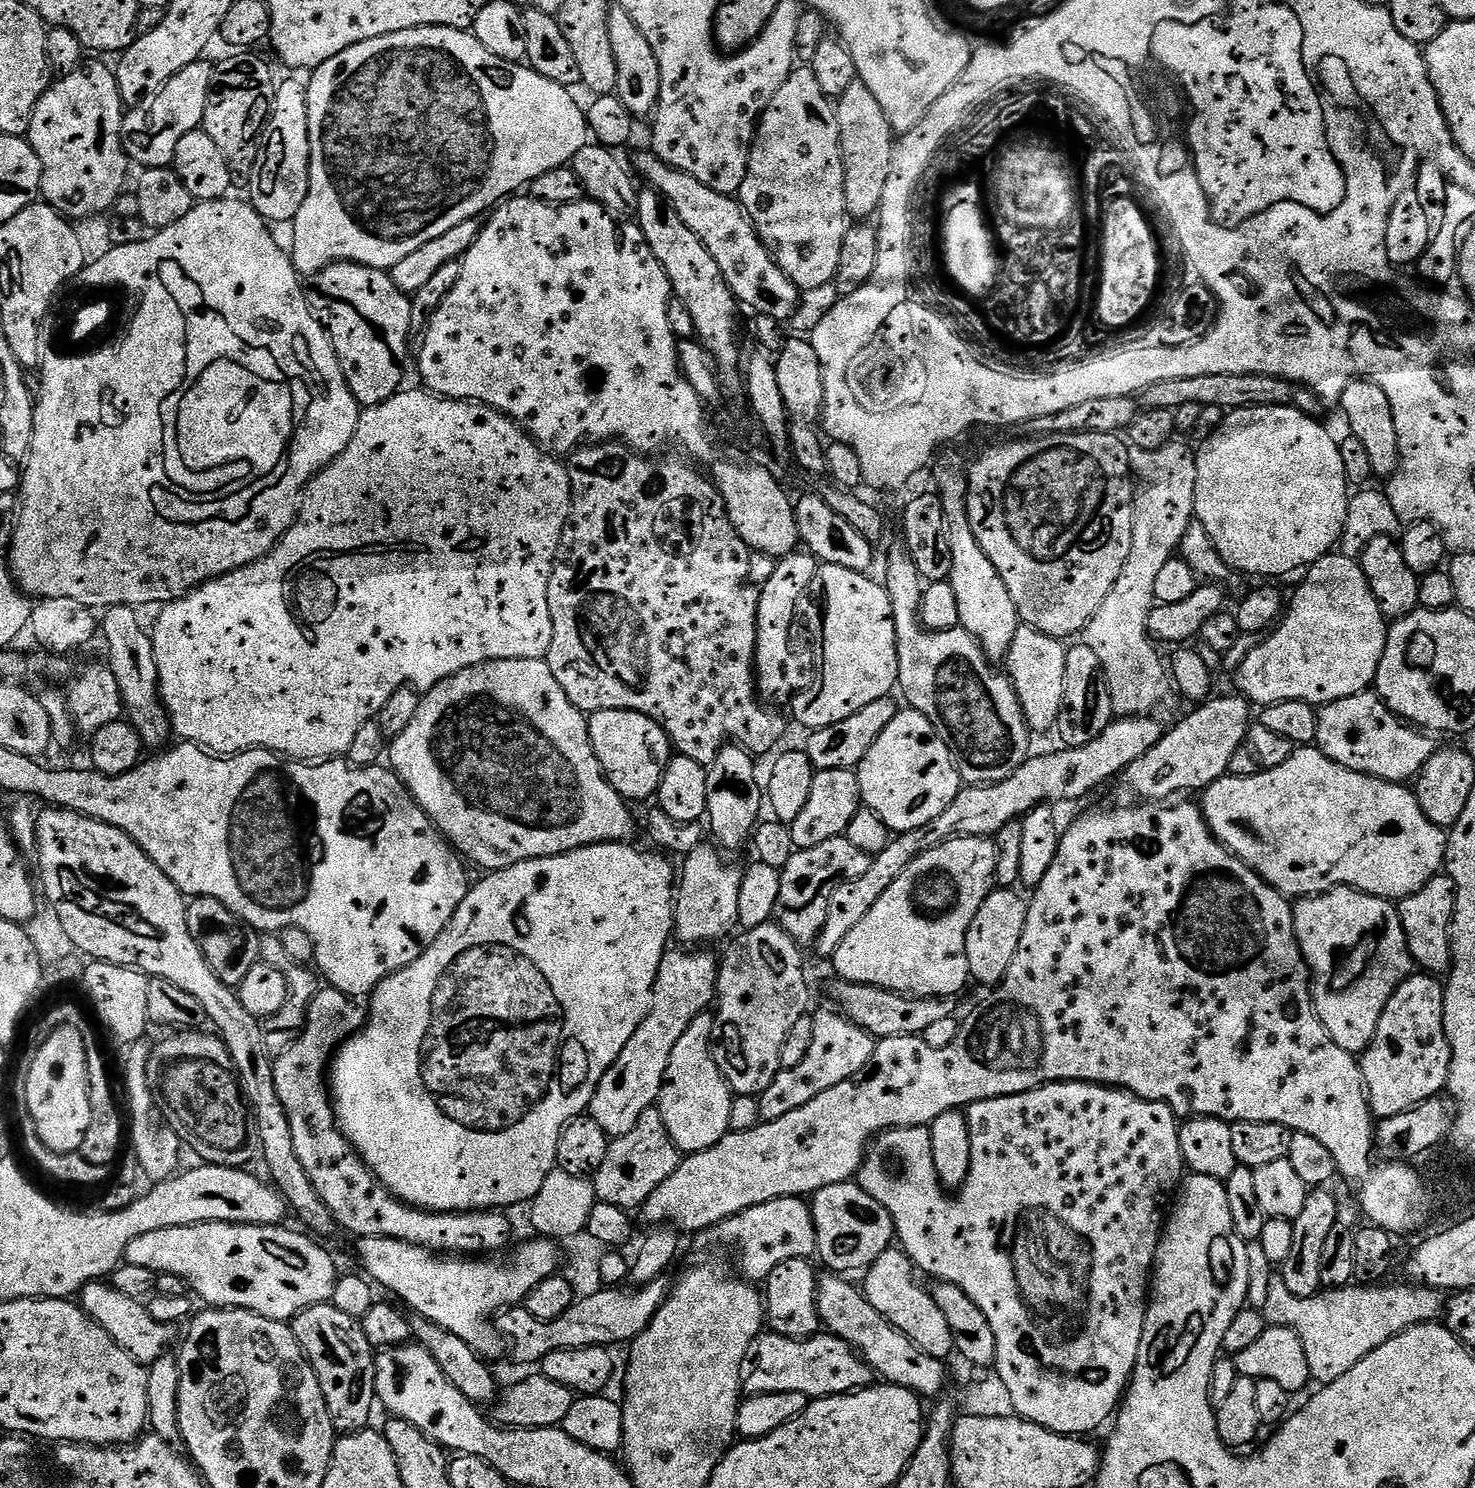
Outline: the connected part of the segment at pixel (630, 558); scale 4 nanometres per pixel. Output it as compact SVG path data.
M596 442L591 446L581 446L567 457L572 509L550 574L548 601L554 634L546 657L548 665L554 678L558 678L558 686L566 690L566 698L570 698L579 712L591 714L625 708L646 714L651 720L656 720L662 730L666 730L668 741L679 755L694 758L694 762L699 764L712 764L720 749L729 742L739 744L753 754L768 752L783 738L788 724L776 713L779 711L767 712L769 709L762 706L756 690L756 623L760 588L750 582L752 549L738 534L738 530L734 530L724 500L711 479L703 480L684 460L652 459L656 458L641 454L623 442Z

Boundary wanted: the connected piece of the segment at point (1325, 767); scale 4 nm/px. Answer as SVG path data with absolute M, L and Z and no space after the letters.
M1315 746L1297 747L1290 754L1290 758L1282 762L1282 766L1256 770L1253 776L1227 774L1219 777L1203 790L1202 797L1204 797L1204 804L1202 803L1204 821L1208 823L1208 829L1215 834L1216 841L1228 851L1233 852L1243 864L1253 868L1274 890L1278 890L1289 898L1317 896L1319 892L1328 892L1331 888L1357 888L1358 891L1371 896L1399 902L1410 894L1418 894L1418 890L1422 890L1422 886L1426 886L1430 878L1441 875L1444 868L1448 832L1439 828L1434 822L1430 822L1426 814L1422 814L1422 806L1418 806L1418 798L1411 787L1404 784L1392 784L1388 780L1379 780L1354 770L1346 770L1346 766L1334 762Z

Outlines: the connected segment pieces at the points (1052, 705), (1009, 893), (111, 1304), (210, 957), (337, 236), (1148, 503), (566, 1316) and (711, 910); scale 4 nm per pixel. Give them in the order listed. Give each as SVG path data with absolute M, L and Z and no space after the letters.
M1022 626L1014 634L1014 642L1006 657L1006 675L1018 694L1018 702L1033 733L1051 733L1062 710L1062 690L1066 683L1066 654L1068 648L1052 636Z
M996 888L978 906L974 922L966 930L966 962L968 974L973 981L995 986L1003 980L1014 954L1018 954L1018 942L1022 942L1022 930L1026 930L1028 900L1019 896L1019 891L1011 888Z
M97 1282L87 1284L79 1293L78 1303L84 1313L92 1319L126 1354L130 1354L139 1364L151 1366L159 1356L169 1351L168 1343L172 1340L173 1325L154 1322L148 1316L148 1309L141 1301L126 1298L126 1294L118 1294L111 1283Z
M198 896L187 901L188 925L194 942L202 950L210 970L229 988L239 989L242 978L250 974L254 965L260 961L261 933L250 927L244 920L239 920L233 912L226 910L218 898Z
M411 28L370 38L342 50L342 54L334 54L334 58L315 68L311 76L312 80L307 81L310 134L308 193L306 202L302 202L302 210L298 210L298 214L290 222L292 264L304 278L321 272L331 264L364 264L368 268L390 270L398 262L402 262L402 258L414 254L418 246L439 238L441 234L446 234L446 230L454 230L454 226L462 222L483 217L501 202L527 189L535 180L542 178L546 170L571 165L574 154L578 154L578 150L582 150L582 146L590 140L585 109L576 105L569 89L558 82L550 82L550 78L542 78L542 74L523 63L503 60L490 54L490 50L486 50L486 46L478 42L475 34L462 28Z
M1173 442L1162 446L1162 450L1138 450L1128 448L1128 463L1132 465L1134 477L1134 530L1130 542L1130 558L1126 558L1126 566L1122 566L1122 574L1118 574L1118 582L1114 582L1114 590L1106 594L1106 602L1098 606L1098 614L1090 618L1084 627L1082 643L1090 646L1094 654L1098 654L1098 662L1104 667L1104 679L1108 681L1108 689L1112 695L1112 710L1117 717L1146 716L1155 713L1155 708L1163 702L1170 692L1170 672L1160 661L1156 653L1157 645L1148 635L1148 619L1156 604L1154 586L1162 566L1170 562L1179 553L1180 543L1187 528L1194 521L1196 514L1196 452L1186 445Z
M663 1279L654 1280L632 1290L636 1292L623 1292L623 1287L608 1286L600 1290L604 1292L592 1292L581 1300L580 1297L573 1299L572 1305L553 1320L539 1320L531 1316L523 1306L512 1306L499 1317L500 1332L512 1343L513 1358L520 1364L532 1366L539 1365L546 1354L558 1350L627 1345L648 1328L648 1323L664 1304L664 1297L670 1291L669 1285L664 1283Z
M702 842L691 854L683 857L681 864L684 865L679 865L678 883L674 889L674 936L684 943L681 945L708 946L704 944L712 944L723 936L731 937L737 931L742 872L739 867L736 869L727 864L719 854L711 843Z

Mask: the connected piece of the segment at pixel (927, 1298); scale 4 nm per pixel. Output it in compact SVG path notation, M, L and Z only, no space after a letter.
M899 1247L888 1248L878 1259L863 1273L864 1284L862 1291L864 1296L886 1318L889 1324L901 1332L918 1350L922 1350L930 1358L938 1358L947 1361L948 1355L953 1355L954 1341L950 1322L946 1322L946 1314L938 1310L938 1306L932 1298L931 1291L923 1286L911 1276L914 1272L914 1265L906 1253Z

